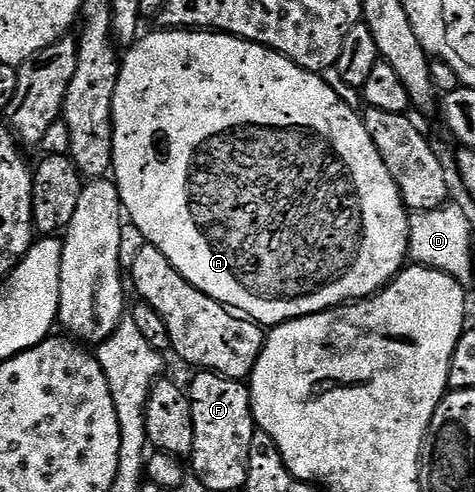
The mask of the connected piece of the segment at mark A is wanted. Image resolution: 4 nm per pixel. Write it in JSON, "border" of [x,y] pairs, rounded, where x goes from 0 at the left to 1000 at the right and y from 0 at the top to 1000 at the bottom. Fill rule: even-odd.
{"border":[[[331,57],[324,69],[307,67],[291,75],[278,93],[261,104],[253,120],[255,144],[246,157],[246,177],[242,179],[242,203],[238,205],[238,343],[236,360],[242,364],[248,388],[255,392],[255,413],[261,419],[261,433],[269,449],[280,453],[284,463],[293,463],[305,482],[312,498],[335,504],[343,520],[368,547],[389,563],[419,593],[427,593],[436,604],[463,614],[467,622],[505,634],[514,644],[547,659],[558,667],[587,663],[596,654],[611,654],[638,642],[669,638],[682,630],[697,630],[705,622],[722,622],[739,614],[749,614],[762,606],[777,606],[796,589],[806,587],[817,573],[827,571],[844,555],[861,524],[861,445],[863,429],[855,427],[853,411],[844,404],[840,382],[832,366],[823,366],[823,350],[815,350],[815,333],[798,317],[798,301],[781,285],[781,276],[768,258],[766,238],[758,230],[749,232],[688,169],[682,167],[674,148],[642,142],[636,134],[625,134],[608,118],[598,118],[581,102],[571,102],[562,93],[547,93],[543,85],[524,85],[516,77],[499,77],[491,69],[469,69],[463,65],[442,65],[436,61],[368,61],[362,57]]]}

